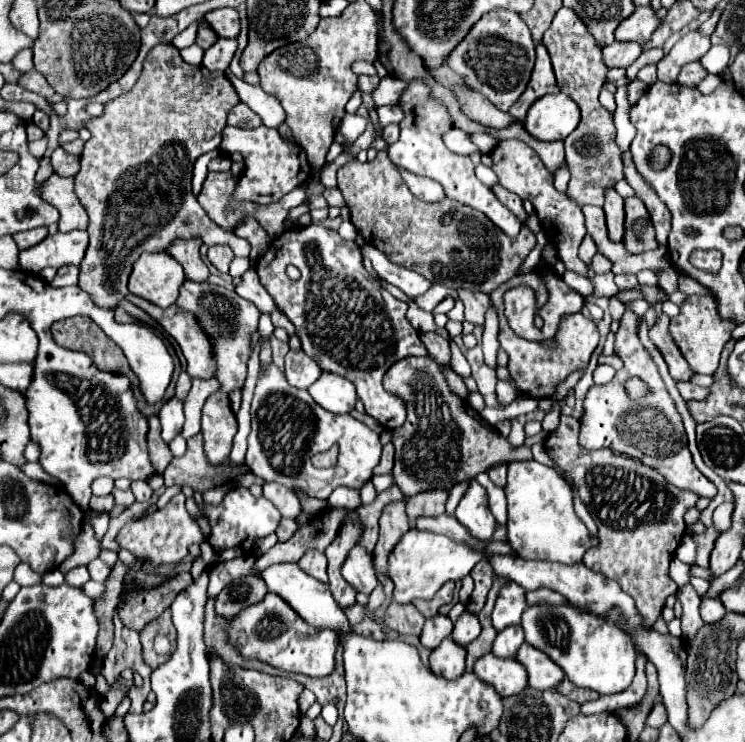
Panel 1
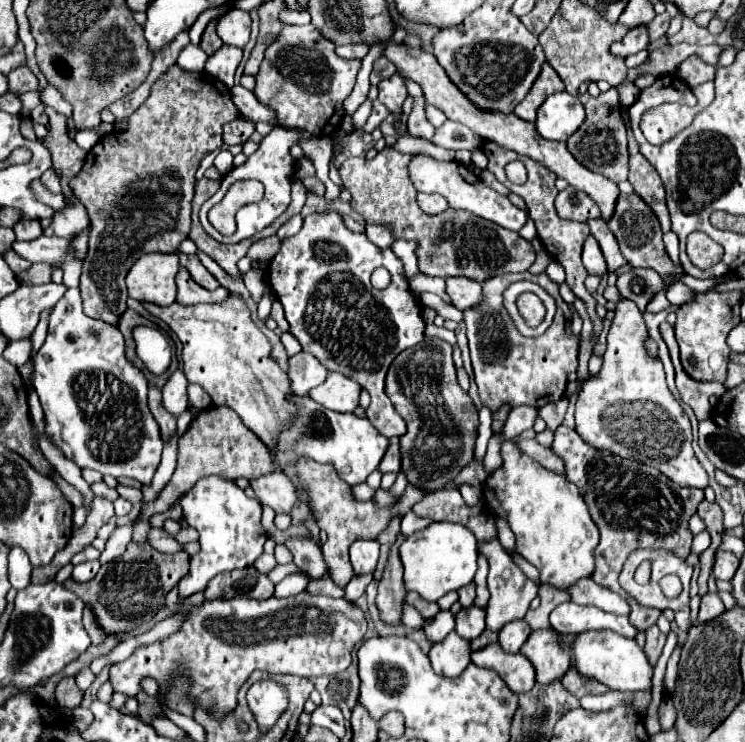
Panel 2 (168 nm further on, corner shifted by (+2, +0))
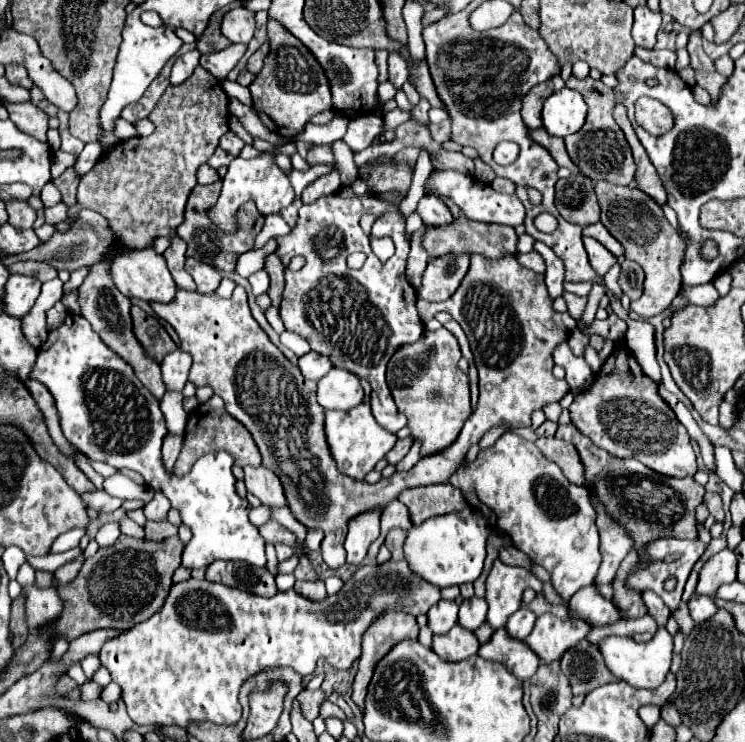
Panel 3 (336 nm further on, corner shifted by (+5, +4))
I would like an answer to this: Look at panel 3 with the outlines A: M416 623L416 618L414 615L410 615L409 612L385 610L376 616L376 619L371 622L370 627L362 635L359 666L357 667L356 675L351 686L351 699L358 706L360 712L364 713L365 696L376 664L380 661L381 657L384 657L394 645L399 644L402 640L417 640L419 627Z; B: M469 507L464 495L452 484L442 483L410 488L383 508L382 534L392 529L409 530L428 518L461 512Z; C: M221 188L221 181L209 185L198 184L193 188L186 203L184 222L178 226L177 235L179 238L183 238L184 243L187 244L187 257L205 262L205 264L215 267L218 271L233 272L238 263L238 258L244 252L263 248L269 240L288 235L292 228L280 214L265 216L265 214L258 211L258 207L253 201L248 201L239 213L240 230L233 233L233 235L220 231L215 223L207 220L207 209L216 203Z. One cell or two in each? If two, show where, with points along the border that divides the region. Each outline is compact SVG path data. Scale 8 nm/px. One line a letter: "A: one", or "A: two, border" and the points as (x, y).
A: one
B: two, border (398, 499), (407, 508), (409, 518), (413, 524)
C: two, border (267, 216), (263, 221), (262, 228), (253, 238), (252, 248)

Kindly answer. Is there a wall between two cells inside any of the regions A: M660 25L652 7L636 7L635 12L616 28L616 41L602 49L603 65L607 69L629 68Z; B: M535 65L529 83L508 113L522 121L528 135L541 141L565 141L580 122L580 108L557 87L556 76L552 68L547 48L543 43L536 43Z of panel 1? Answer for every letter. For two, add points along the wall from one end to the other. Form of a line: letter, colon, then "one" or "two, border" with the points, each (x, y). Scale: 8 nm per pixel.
A: two, border (616, 41), (636, 42), (642, 48)
B: two, border (559, 91), (547, 93), (538, 98), (528, 108), (525, 117), (521, 120)

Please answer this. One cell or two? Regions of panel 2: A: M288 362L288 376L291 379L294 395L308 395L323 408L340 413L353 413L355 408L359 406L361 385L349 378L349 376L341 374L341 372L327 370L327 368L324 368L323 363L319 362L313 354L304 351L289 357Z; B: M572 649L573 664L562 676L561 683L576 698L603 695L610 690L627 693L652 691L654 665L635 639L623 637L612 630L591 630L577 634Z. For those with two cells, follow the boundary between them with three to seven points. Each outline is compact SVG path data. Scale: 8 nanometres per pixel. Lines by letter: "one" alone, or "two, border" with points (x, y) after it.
A: two, border (330, 371), (323, 381), (316, 385), (308, 394)
B: two, border (573, 663), (583, 675), (594, 677), (610, 689)

